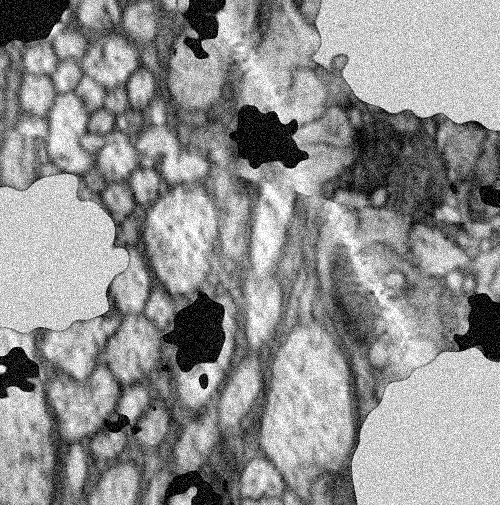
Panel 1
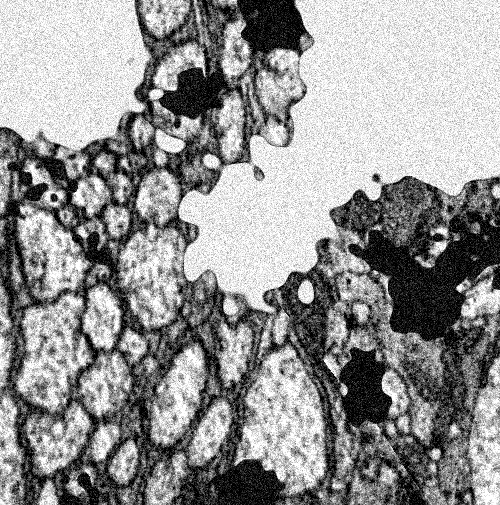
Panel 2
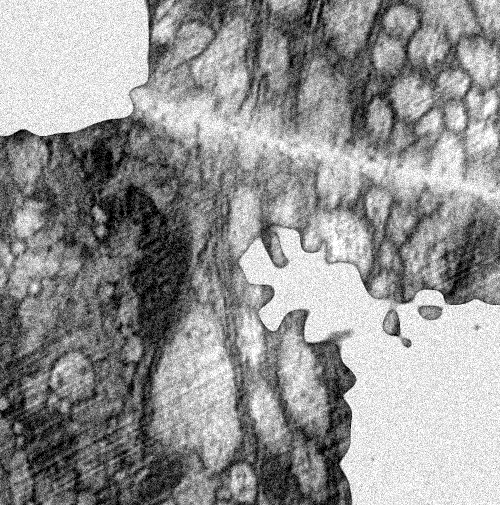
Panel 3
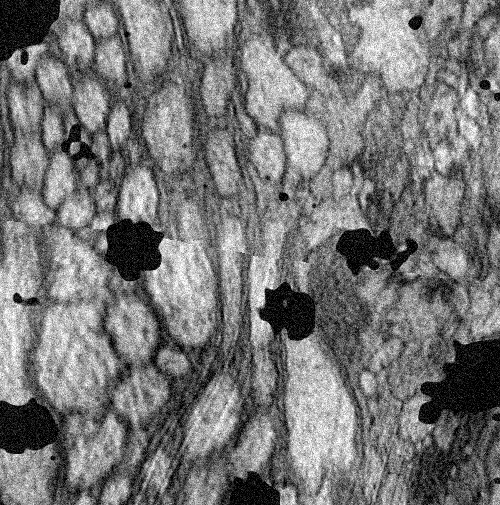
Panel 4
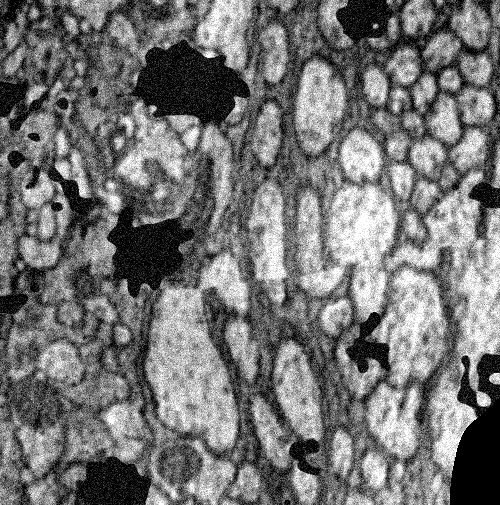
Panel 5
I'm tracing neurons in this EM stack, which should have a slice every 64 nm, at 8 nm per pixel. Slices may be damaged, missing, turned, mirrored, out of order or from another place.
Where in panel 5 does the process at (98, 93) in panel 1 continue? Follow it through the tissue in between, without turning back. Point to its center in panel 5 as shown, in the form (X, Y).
(423, 94)

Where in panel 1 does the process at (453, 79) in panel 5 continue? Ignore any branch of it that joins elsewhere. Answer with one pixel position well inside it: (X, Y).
(66, 75)

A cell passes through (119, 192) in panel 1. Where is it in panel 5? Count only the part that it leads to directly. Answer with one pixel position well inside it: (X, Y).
(426, 194)

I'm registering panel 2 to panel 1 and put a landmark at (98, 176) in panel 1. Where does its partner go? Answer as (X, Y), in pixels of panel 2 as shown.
(70, 209)

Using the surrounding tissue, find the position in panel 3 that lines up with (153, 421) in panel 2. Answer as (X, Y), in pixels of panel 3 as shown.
(324, 400)

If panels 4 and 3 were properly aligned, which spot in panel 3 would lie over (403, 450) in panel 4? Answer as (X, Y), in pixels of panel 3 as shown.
(85, 412)

